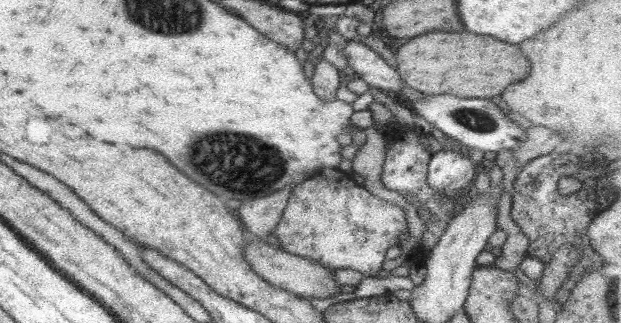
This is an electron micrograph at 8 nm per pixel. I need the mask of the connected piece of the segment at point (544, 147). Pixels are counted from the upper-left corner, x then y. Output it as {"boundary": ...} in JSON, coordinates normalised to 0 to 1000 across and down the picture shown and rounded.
{"boundary":[[[871,390],[850,393],[844,415],[844,443],[823,461],[826,495],[837,508],[837,520],[862,486],[887,474],[892,452],[908,424],[902,406],[899,412]]]}

